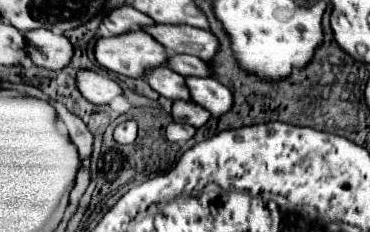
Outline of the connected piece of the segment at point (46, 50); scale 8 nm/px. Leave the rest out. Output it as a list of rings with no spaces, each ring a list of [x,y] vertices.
[[[32,30],[24,34],[28,58],[42,68],[62,70],[72,58],[72,44],[50,30]]]

